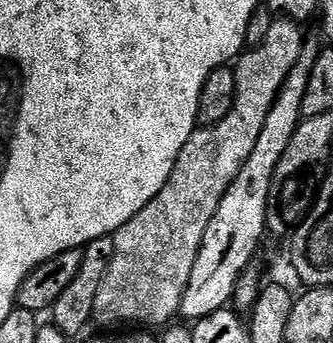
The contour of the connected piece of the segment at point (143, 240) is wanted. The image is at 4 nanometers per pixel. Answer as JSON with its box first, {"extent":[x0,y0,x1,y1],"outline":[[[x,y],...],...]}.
{"extent":[93,17,307,327],"outline":[[[274,17],[263,42],[246,49],[236,59],[235,104],[231,112],[219,124],[194,130],[187,144],[183,144],[183,152],[179,152],[179,160],[175,160],[175,168],[171,168],[171,176],[167,176],[167,184],[163,184],[159,196],[112,234],[115,256],[111,268],[107,268],[107,276],[103,276],[103,284],[99,284],[99,296],[95,296],[93,322],[96,325],[164,327],[178,317],[181,297],[187,280],[191,280],[191,267],[195,256],[199,256],[199,244],[203,244],[203,232],[207,232],[207,224],[211,224],[223,192],[239,176],[243,160],[255,149],[267,112],[271,112],[283,80],[287,80],[299,60],[299,52],[307,41],[301,30],[290,18]]]}

